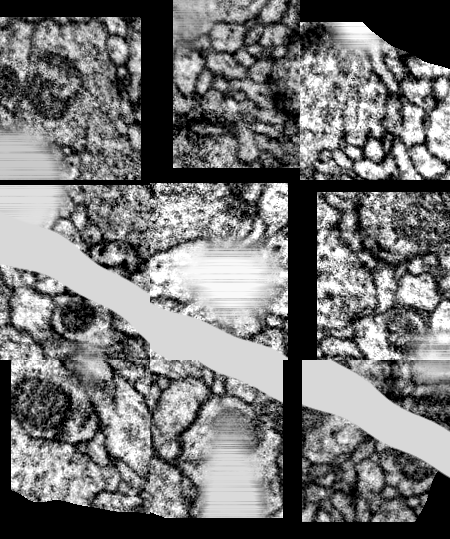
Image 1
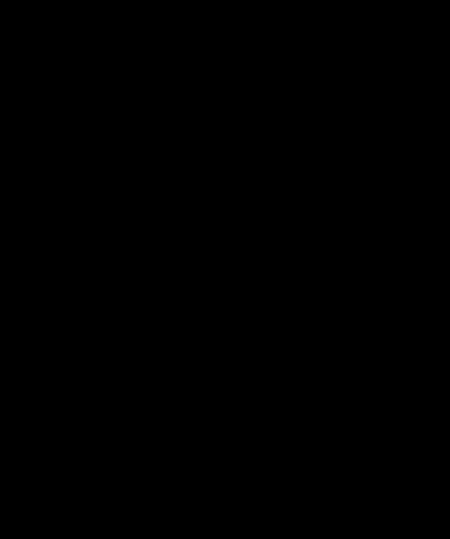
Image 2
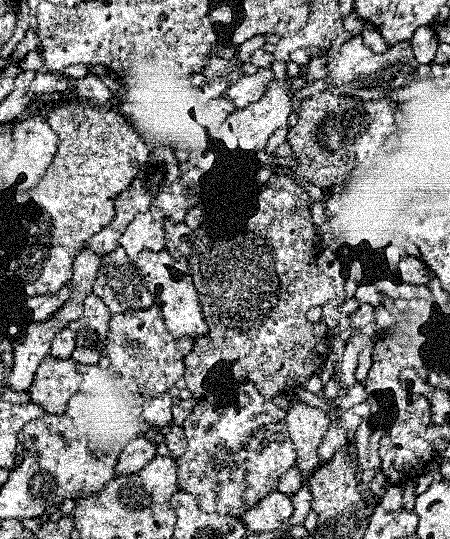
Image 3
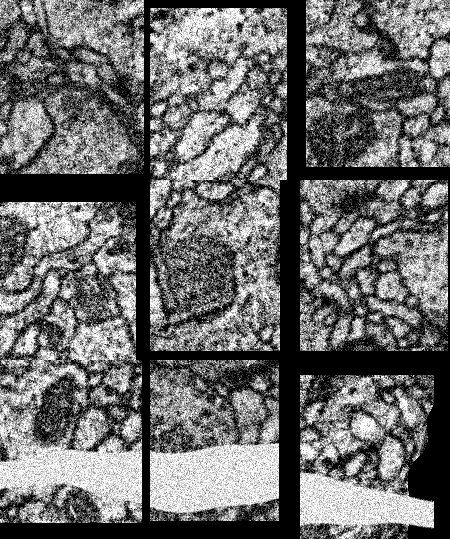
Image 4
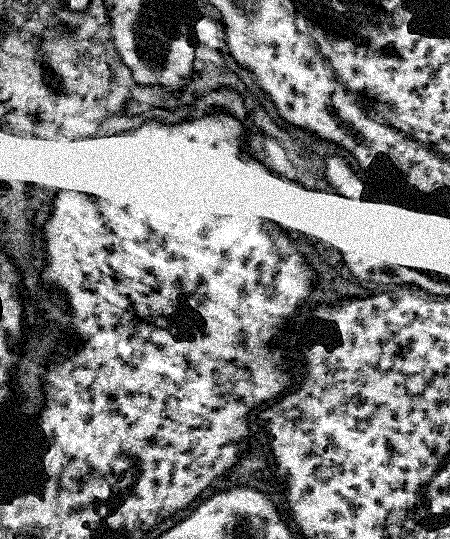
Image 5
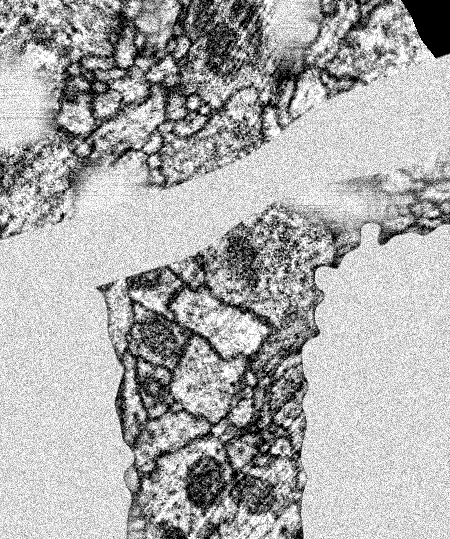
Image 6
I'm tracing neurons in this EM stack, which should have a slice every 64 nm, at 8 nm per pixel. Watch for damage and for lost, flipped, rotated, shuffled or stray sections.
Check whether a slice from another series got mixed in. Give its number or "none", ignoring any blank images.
5

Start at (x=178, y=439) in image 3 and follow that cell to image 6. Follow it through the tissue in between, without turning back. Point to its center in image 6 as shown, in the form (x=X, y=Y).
(x=280, y=446)

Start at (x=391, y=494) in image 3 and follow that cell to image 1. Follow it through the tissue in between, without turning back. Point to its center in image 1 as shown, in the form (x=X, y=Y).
(x=430, y=166)

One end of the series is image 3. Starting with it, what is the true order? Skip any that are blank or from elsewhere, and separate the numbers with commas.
3, 4, 6, 1

